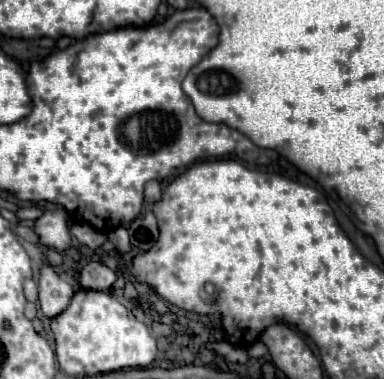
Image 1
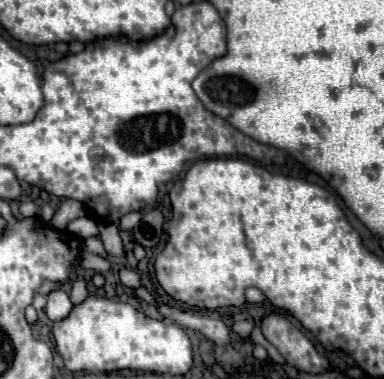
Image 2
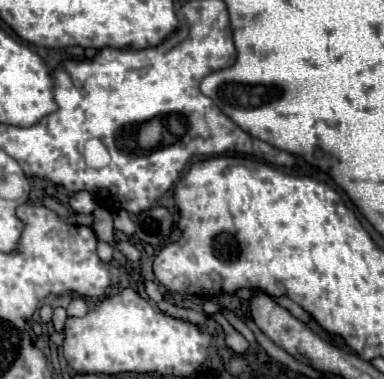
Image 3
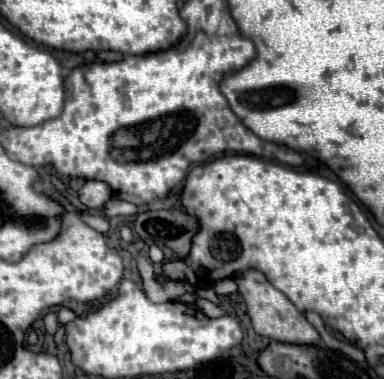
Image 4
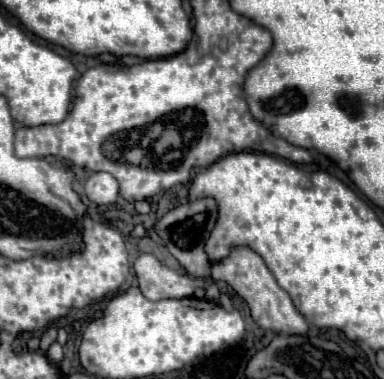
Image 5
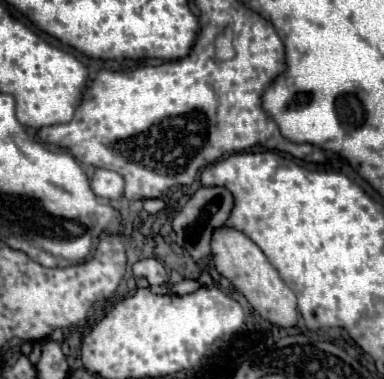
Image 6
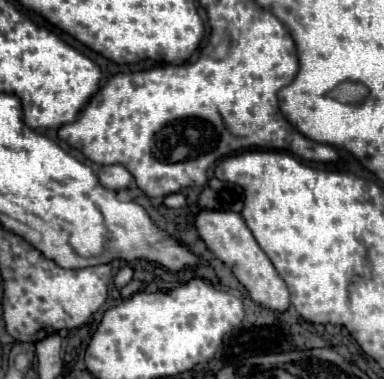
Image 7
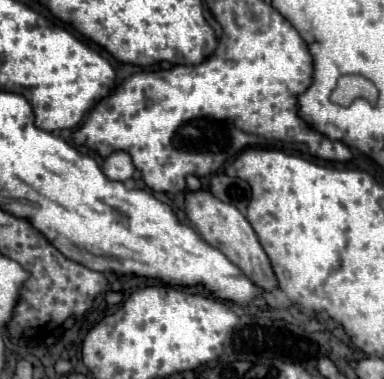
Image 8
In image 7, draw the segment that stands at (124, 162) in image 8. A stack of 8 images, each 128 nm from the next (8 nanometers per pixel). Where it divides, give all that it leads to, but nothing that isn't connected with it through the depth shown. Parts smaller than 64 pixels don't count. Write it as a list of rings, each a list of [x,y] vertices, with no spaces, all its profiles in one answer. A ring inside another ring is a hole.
[[[112,164],[112,166],[102,166],[98,172],[98,180],[104,188],[108,190],[124,190],[130,184],[130,172],[120,166],[120,164]]]

